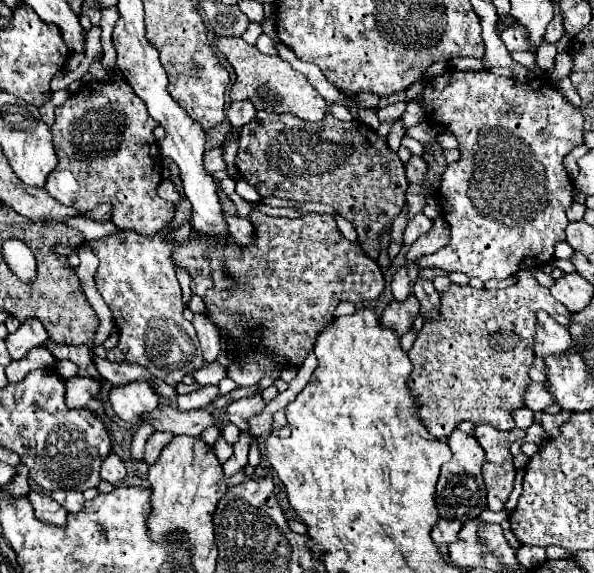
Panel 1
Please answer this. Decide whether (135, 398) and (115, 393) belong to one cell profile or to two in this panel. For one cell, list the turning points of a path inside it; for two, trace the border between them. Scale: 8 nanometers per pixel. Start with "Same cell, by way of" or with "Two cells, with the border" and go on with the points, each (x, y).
Same cell, by way of (132, 401)

